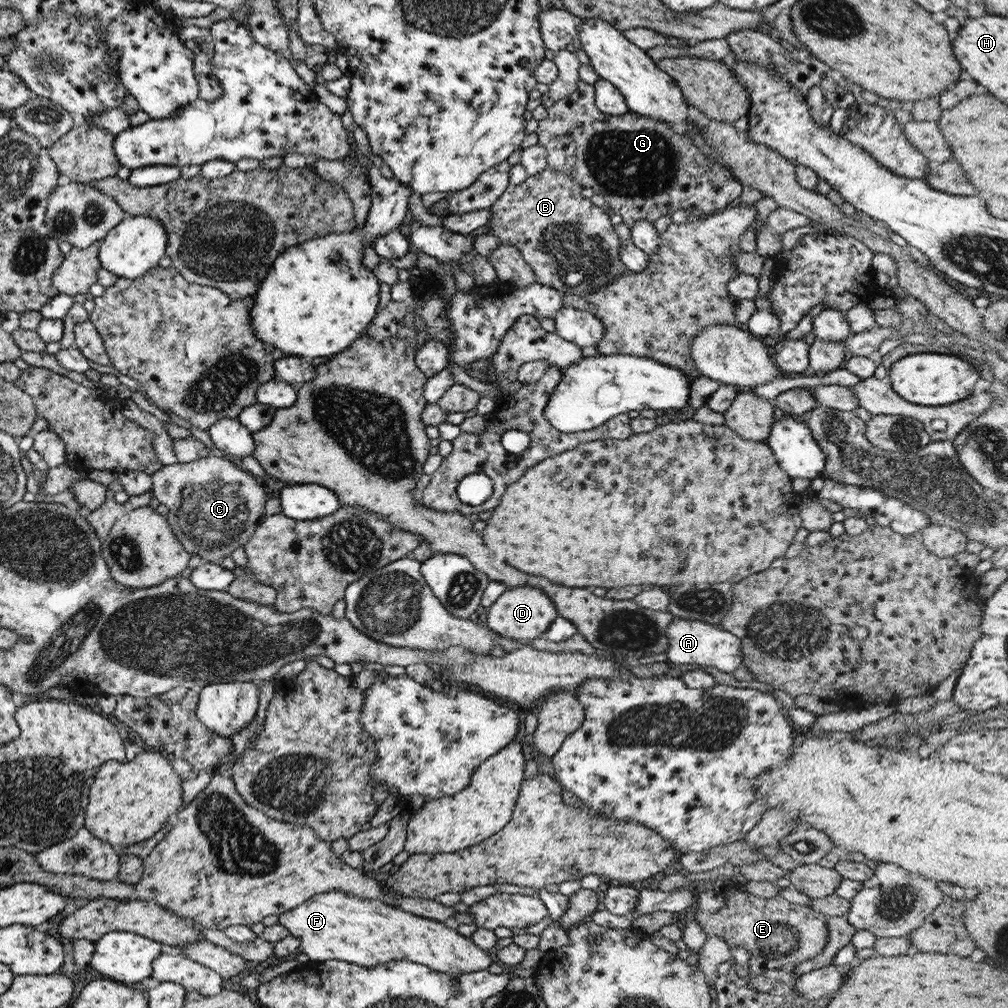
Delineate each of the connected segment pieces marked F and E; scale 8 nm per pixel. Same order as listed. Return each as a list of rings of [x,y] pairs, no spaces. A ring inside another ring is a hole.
[[[329,890],[313,895],[299,906],[278,915],[278,923],[284,926],[291,936],[300,941],[301,957],[308,961],[343,961],[360,967],[375,966],[392,960],[408,960],[428,966],[438,973],[449,973],[456,977],[461,973],[485,970],[493,961],[492,953],[477,948],[470,937],[457,933],[453,925],[418,917],[397,907],[392,907],[377,899],[364,899]]]
[[[732,884],[722,891],[724,905],[713,914],[697,909],[694,920],[706,938],[716,936],[728,945],[742,946],[749,952],[748,969],[743,973],[733,959],[729,962],[740,975],[749,977],[764,970],[792,968],[822,952],[827,940],[826,917],[805,905],[794,905],[776,893],[771,898],[747,894],[745,884]]]

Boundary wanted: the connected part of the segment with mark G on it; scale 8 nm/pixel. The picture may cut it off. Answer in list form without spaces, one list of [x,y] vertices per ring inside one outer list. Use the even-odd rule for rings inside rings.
[[[578,79],[575,92],[569,97],[554,101],[545,118],[538,120],[538,146],[545,149],[546,166],[555,172],[569,172],[581,188],[590,188],[593,195],[604,197],[605,208],[612,215],[621,216],[622,223],[630,227],[636,220],[653,223],[659,216],[670,216],[675,210],[685,210],[690,219],[703,219],[719,213],[737,203],[742,184],[732,172],[705,159],[698,146],[677,135],[669,125],[651,120],[634,112],[608,115],[594,105],[592,84]]]

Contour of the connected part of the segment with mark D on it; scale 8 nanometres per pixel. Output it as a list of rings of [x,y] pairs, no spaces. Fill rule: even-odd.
[[[523,586],[523,588],[505,590],[491,606],[481,612],[481,622],[485,628],[499,637],[527,643],[541,637],[555,616],[557,616],[557,612],[555,612],[551,600],[545,594],[541,594],[541,590]]]

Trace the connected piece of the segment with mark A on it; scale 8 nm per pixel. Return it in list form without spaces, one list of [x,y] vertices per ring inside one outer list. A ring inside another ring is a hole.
[[[672,618],[665,629],[667,661],[673,664],[699,664],[713,666],[719,672],[732,674],[742,664],[739,640],[722,628],[713,627],[701,621]]]

